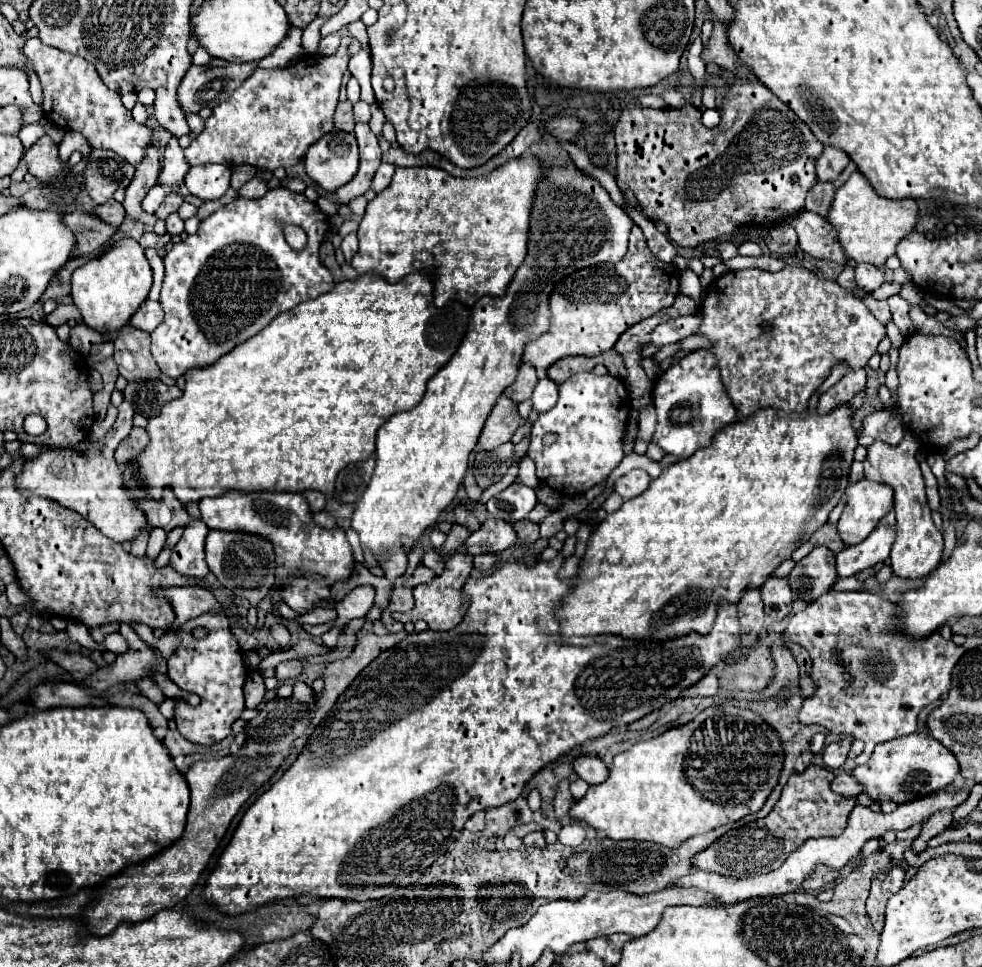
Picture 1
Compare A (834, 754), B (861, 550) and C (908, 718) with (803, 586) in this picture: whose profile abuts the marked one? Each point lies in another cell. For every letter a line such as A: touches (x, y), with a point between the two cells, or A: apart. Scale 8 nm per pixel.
A: apart
B: touches (834, 565)
C: touches (820, 596)

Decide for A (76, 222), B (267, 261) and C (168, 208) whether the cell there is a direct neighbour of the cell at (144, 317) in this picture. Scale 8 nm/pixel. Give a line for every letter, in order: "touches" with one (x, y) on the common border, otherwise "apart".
A: apart
B: touches (163, 316)
C: apart

